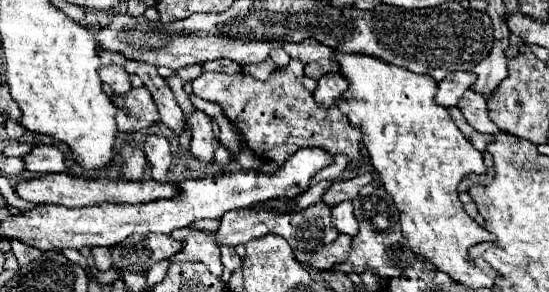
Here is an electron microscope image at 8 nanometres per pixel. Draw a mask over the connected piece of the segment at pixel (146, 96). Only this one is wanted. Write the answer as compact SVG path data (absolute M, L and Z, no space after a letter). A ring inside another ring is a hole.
M132 88L128 94L114 98L118 104L118 130L120 132L138 132L142 128L148 128L156 122L160 122L160 114L158 108L154 106L152 94L148 92L148 88ZM126 108L128 108L128 116L126 116Z

